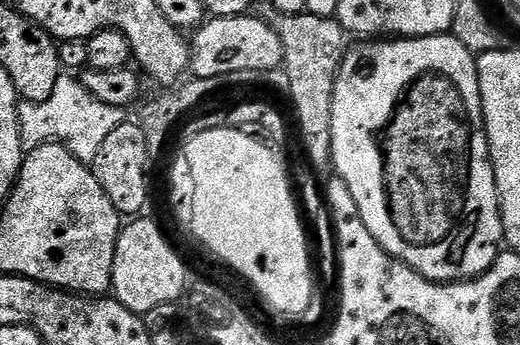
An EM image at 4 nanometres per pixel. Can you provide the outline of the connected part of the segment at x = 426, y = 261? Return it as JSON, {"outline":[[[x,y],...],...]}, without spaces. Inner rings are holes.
{"outline":[[[453,34],[443,36],[409,36],[407,38],[380,38],[375,42],[360,42],[355,46],[349,47],[344,54],[344,61],[340,67],[340,73],[334,86],[334,102],[332,103],[332,168],[335,175],[346,182],[350,194],[354,194],[354,202],[358,202],[358,214],[362,214],[362,222],[370,234],[389,254],[396,260],[402,261],[406,266],[413,268],[418,274],[422,274],[433,284],[455,284],[458,280],[473,280],[475,276],[482,275],[496,261],[497,256],[502,251],[502,241],[504,238],[504,227],[500,217],[500,199],[496,189],[496,179],[492,169],[492,159],[488,153],[488,135],[484,129],[484,115],[482,114],[482,98],[480,97],[480,87],[478,86],[478,70],[476,69],[476,56]]]}

